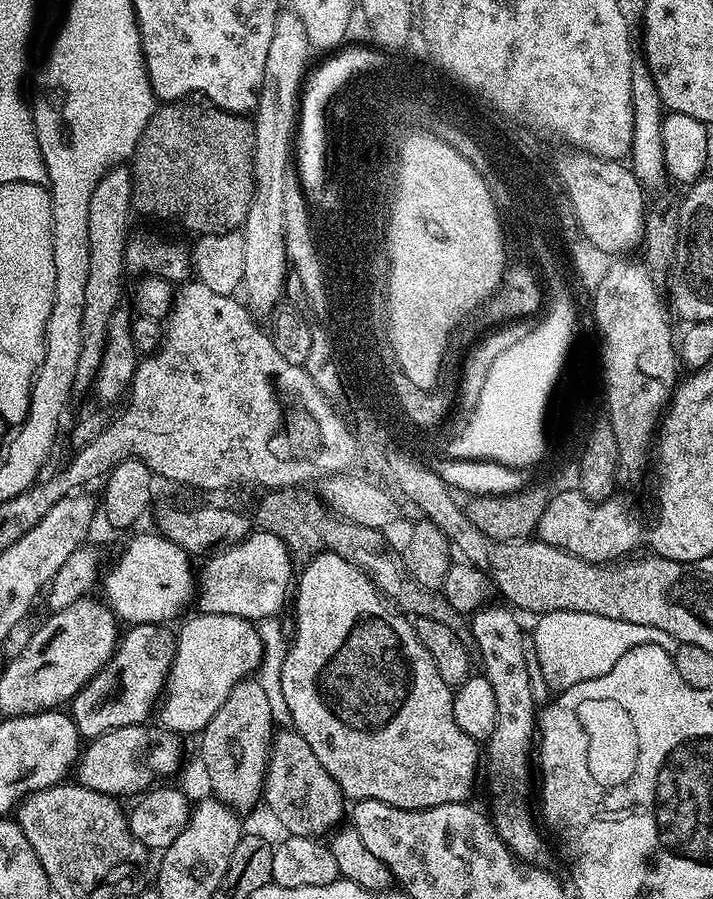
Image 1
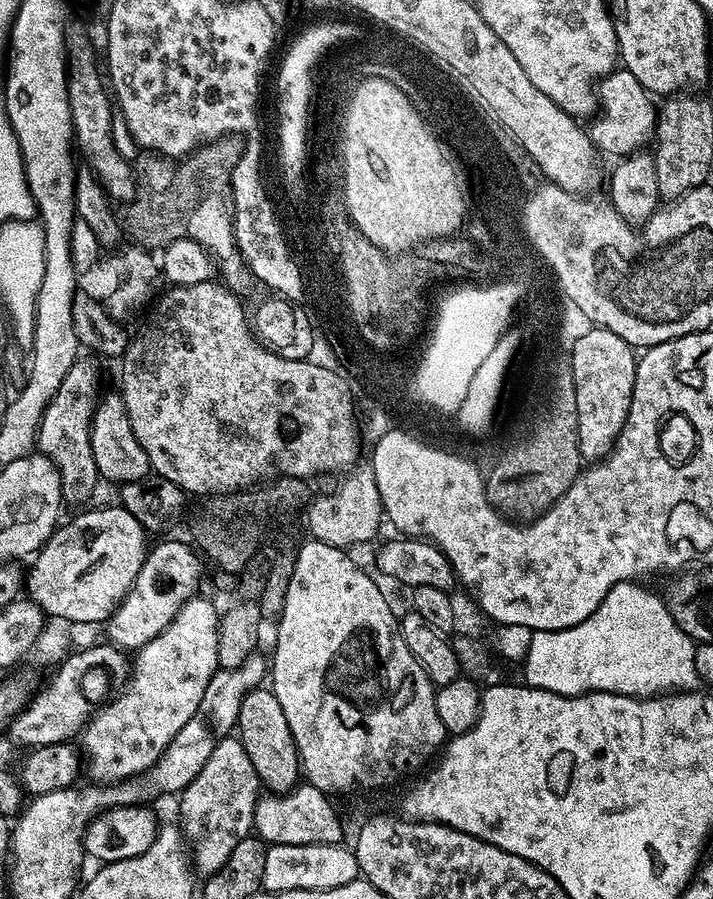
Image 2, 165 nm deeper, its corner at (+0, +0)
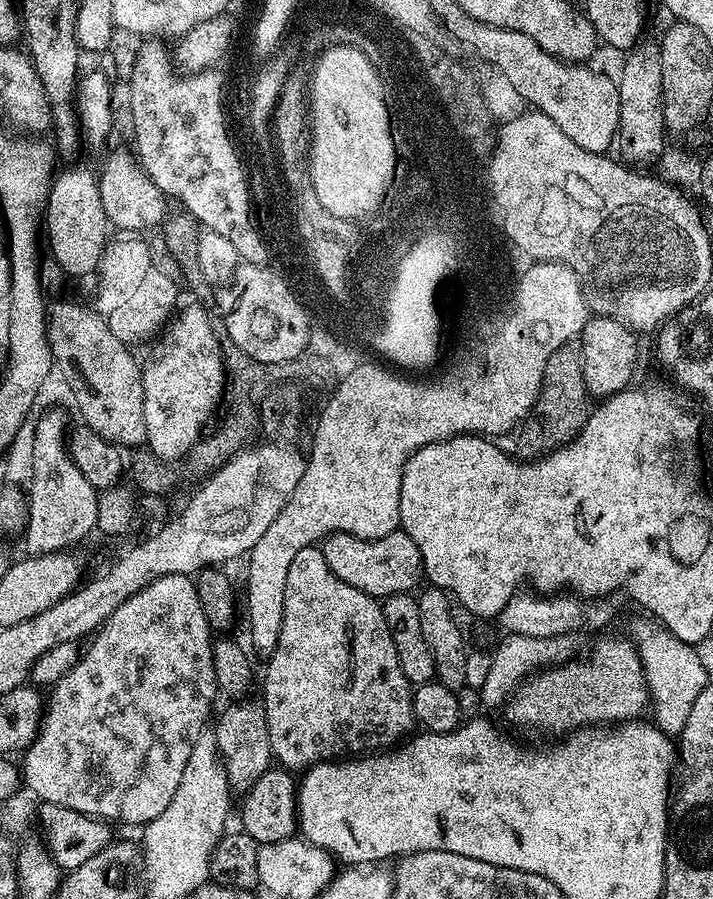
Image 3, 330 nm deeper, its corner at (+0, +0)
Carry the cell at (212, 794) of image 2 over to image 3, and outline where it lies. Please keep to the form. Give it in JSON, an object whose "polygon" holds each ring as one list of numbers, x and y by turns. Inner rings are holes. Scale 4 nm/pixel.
{"polygon":[[245,698,235,702,225,703,224,713,216,720,214,731,216,733,216,745,220,751,220,758,224,761,224,769,228,775,228,787,233,793,243,794,262,778,262,774,267,772,273,763,274,757,270,750,270,734,266,730,266,714,263,703,259,699]]}

